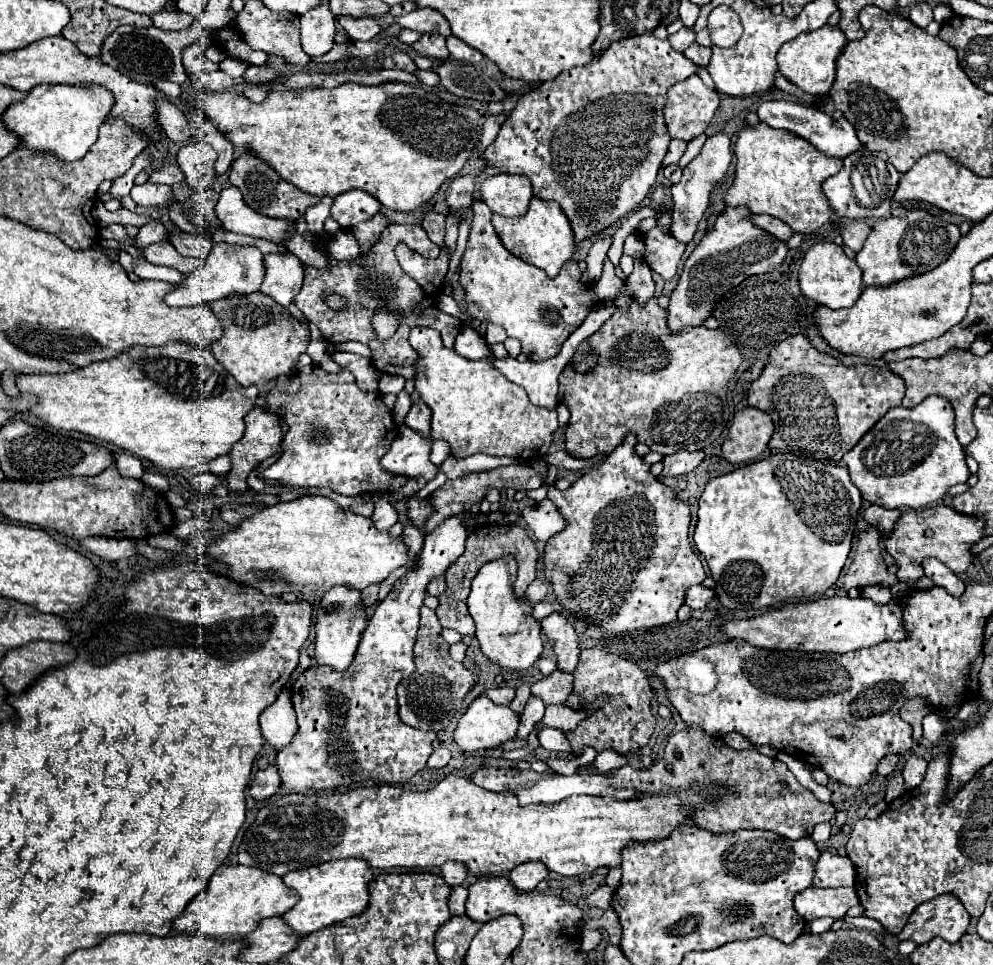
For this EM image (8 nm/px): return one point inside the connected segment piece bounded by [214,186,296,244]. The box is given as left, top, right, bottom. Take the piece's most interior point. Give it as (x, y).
(235, 215)

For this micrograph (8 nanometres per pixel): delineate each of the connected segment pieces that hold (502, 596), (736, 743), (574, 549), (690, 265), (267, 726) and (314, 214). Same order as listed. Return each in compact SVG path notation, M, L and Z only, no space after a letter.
M512 554L484 564L472 580L472 592L468 596L468 612L476 622L476 638L480 648L502 670L526 670L542 654L540 622L532 616L530 602L516 598L512 588L516 572L518 566Z
M728 734L728 736L724 736L724 742L728 746L732 746L732 748L736 748L736 750L748 750L748 748L752 748L752 742L748 742L748 738L742 736L742 734Z
M628 434L600 466L580 476L568 490L554 486L548 490L548 498L568 520L566 532L546 542L546 576L554 588L556 600L574 618L594 622L610 632L630 632L674 622L678 608L684 604L686 590L694 584L702 584L706 578L702 562L688 540L692 520L690 506L680 500L672 488L652 476L650 464L636 454L636 444L636 434Z
M726 208L712 230L704 234L694 252L686 258L680 282L672 290L668 304L668 328L672 332L680 332L688 326L702 326L704 320L712 316L716 302L720 302L728 290L752 274L766 274L782 264L788 252L786 244L762 228L756 228L748 220L748 214L748 208Z
M284 688L274 700L274 704L264 708L264 712L260 714L260 730L262 730L262 736L276 750L280 750L284 748L284 744L290 744L292 736L296 734L296 728L298 724L296 724L296 714L290 700L290 690Z
M322 196L318 204L314 204L314 206L310 206L310 208L306 210L304 218L306 218L308 230L310 230L312 234L322 234L322 224L324 224L324 220L330 216L330 206L332 206L332 202L334 202L332 196Z

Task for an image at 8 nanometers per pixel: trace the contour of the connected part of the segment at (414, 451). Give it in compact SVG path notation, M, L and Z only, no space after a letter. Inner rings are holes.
M402 428L398 438L392 442L388 454L380 462L388 472L402 474L406 478L422 476L426 482L436 478L438 468L430 462L432 440L420 436L420 432L412 428Z

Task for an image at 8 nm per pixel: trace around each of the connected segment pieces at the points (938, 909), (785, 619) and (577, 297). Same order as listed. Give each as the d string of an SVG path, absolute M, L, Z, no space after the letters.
M942 894L920 904L898 938L914 940L916 944L924 944L936 936L946 942L958 942L966 934L968 922L970 914L962 902L952 894Z
M818 598L814 602L786 604L752 620L730 620L724 624L730 638L742 638L762 648L782 648L800 652L834 652L846 654L858 648L870 648L886 640L904 640L908 636L902 620L902 606L896 600L876 604L868 598Z
M476 200L474 222L460 264L460 286L466 294L466 312L478 322L502 326L510 338L522 342L522 354L534 362L554 358L568 336L586 320L592 304L598 302L592 284L582 284L582 270L576 260L568 260L556 278L548 278L544 270L530 266L512 256L496 238L492 226L492 210Z

